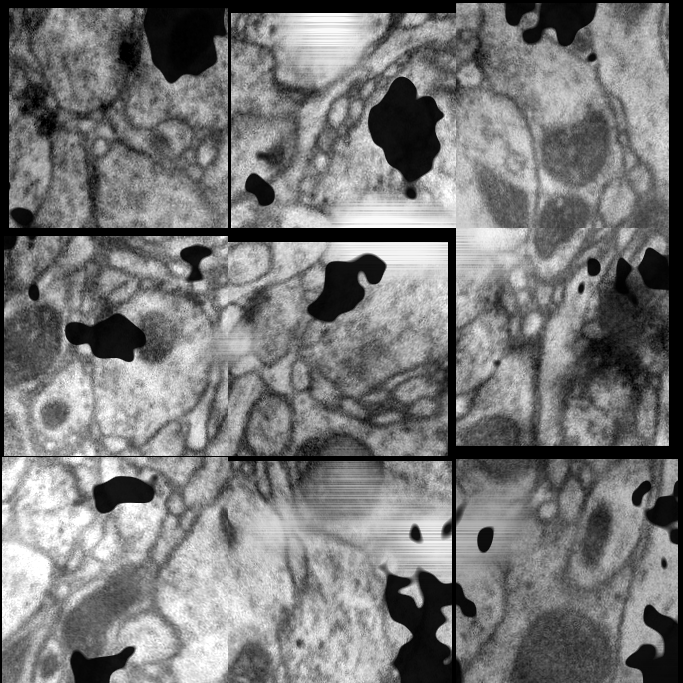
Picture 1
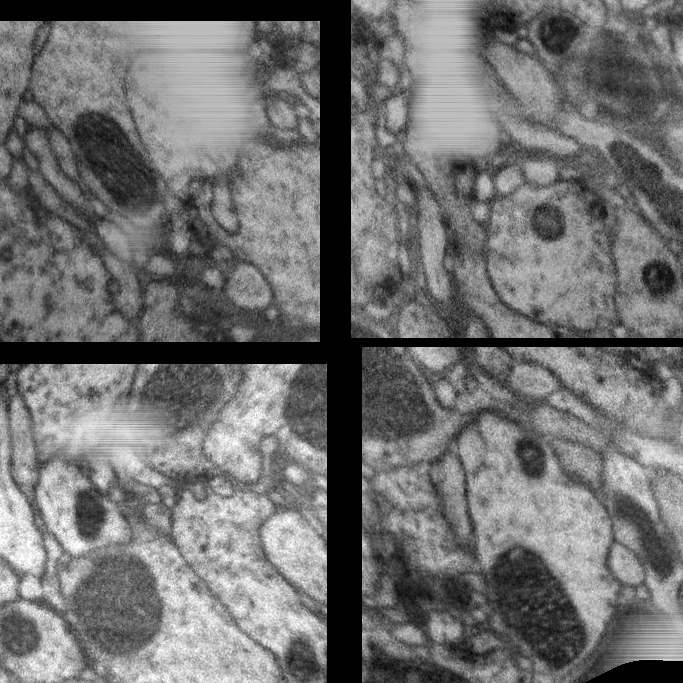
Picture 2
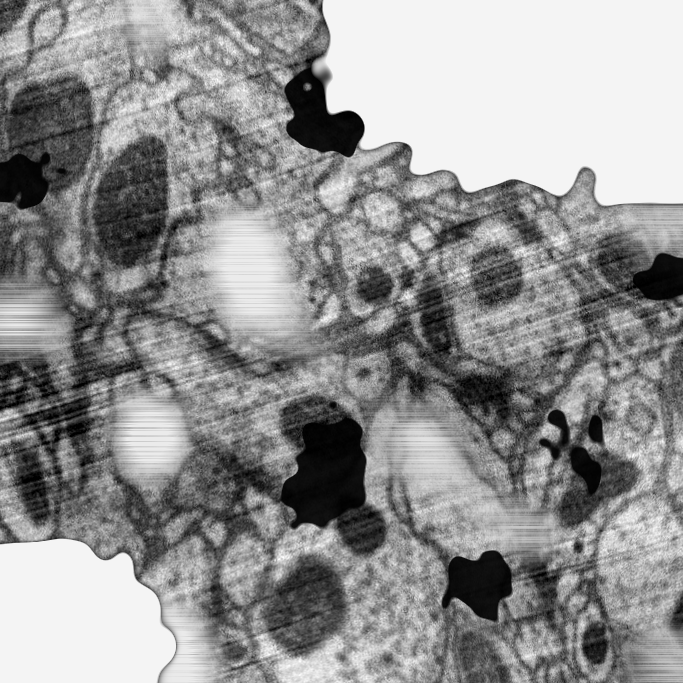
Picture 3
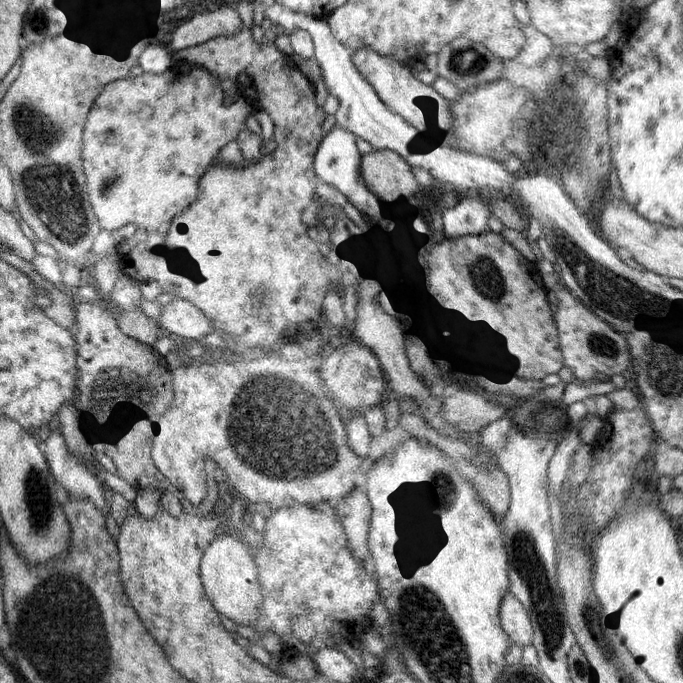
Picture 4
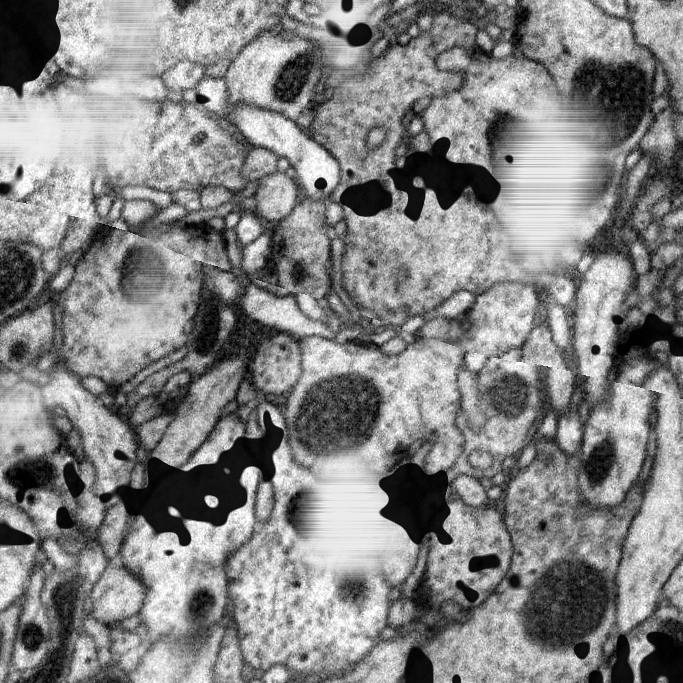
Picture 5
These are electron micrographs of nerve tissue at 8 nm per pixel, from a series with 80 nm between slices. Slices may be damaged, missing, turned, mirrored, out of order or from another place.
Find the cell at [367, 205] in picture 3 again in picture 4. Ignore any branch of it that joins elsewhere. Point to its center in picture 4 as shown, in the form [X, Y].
[388, 177]

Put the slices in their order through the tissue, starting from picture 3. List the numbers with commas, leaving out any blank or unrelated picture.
3, 5, 1, 4, 2

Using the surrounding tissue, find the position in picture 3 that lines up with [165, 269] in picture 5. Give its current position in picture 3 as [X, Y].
[476, 275]

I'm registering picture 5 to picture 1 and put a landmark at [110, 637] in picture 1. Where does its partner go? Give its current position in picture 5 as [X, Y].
[84, 609]

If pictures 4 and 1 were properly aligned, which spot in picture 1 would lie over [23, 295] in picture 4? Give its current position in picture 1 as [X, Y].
[586, 326]

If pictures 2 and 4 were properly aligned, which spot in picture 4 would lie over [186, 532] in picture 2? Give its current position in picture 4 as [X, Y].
[138, 564]

